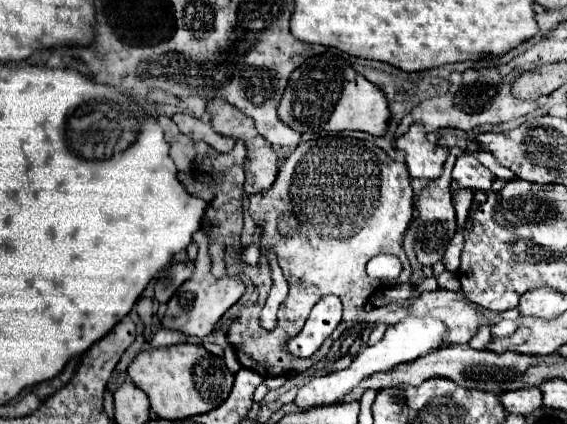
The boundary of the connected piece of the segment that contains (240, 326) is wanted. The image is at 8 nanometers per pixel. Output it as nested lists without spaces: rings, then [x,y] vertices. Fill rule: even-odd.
[[[337,135],[303,141],[281,165],[271,189],[249,197],[249,213],[261,227],[261,259],[257,271],[271,273],[267,251],[273,249],[289,283],[289,295],[281,303],[277,327],[267,331],[259,325],[259,311],[265,305],[271,281],[267,279],[267,283],[257,285],[259,303],[243,311],[227,333],[241,365],[251,369],[251,365],[245,365],[247,355],[253,367],[263,373],[261,377],[281,377],[287,373],[303,373],[325,359],[333,342],[347,329],[355,329],[361,323],[365,313],[363,305],[369,297],[389,287],[389,283],[371,279],[365,273],[365,265],[371,257],[379,253],[397,255],[403,263],[403,271],[399,281],[391,285],[409,283],[411,265],[403,251],[403,235],[413,221],[413,211],[413,187],[405,163],[393,161],[373,141]],[[325,295],[337,295],[341,299],[343,319],[313,357],[295,357],[285,351],[283,337],[295,337],[303,329],[313,305]]]

